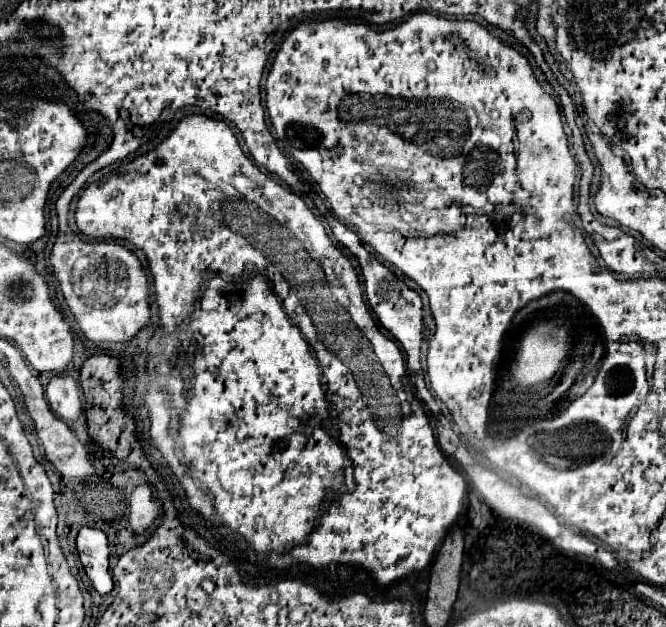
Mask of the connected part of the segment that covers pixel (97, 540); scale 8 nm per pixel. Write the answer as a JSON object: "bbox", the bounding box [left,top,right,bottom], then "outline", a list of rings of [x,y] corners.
{"bbox":[76,527,114,595],"outline":[[[82,527],[78,531],[78,541],[76,541],[80,561],[86,569],[86,575],[90,577],[94,589],[100,595],[106,595],[114,589],[114,581],[110,575],[110,549],[108,549],[108,539],[100,529],[90,529]]]}

